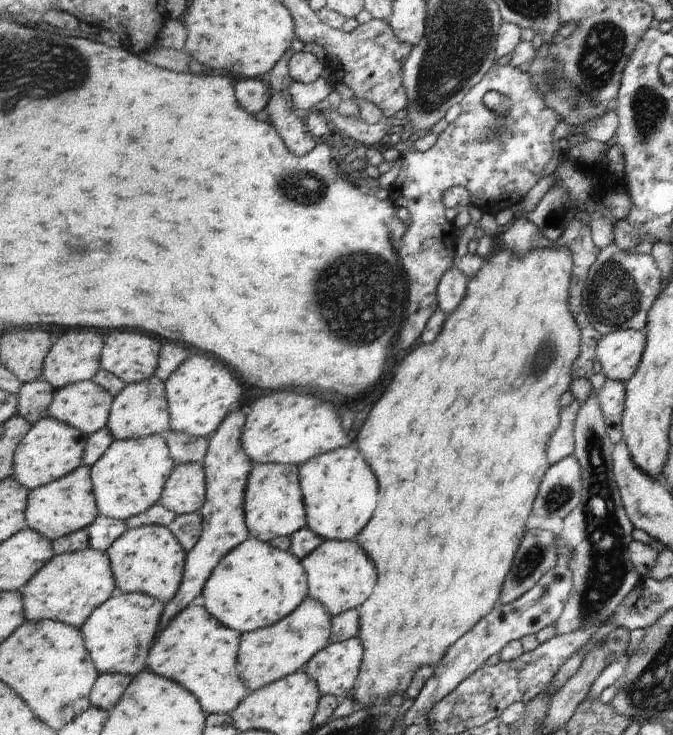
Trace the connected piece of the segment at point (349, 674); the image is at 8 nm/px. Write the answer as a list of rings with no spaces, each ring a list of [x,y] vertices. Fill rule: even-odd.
[[[361,638],[330,643],[303,669],[315,678],[323,695],[345,697],[355,688],[365,657]]]

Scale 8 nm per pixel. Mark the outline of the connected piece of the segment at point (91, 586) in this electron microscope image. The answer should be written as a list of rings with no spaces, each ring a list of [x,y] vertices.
[[[93,547],[55,555],[22,589],[26,620],[56,620],[82,628],[104,602],[118,593],[118,586],[107,551]]]

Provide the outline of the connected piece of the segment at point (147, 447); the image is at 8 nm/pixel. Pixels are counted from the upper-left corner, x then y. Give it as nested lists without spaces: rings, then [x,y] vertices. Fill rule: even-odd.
[[[164,435],[116,440],[103,458],[92,466],[92,480],[100,514],[126,521],[147,512],[159,503],[176,465]]]

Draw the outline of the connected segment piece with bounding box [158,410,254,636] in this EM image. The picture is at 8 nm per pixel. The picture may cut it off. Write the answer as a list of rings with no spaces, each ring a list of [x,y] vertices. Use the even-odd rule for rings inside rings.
[[[235,410],[208,437],[209,448],[203,460],[207,480],[207,498],[203,508],[198,512],[204,520],[201,540],[193,550],[188,551],[182,585],[175,598],[166,603],[158,628],[158,636],[165,632],[172,618],[181,614],[191,603],[200,601],[207,580],[211,578],[211,574],[214,573],[215,567],[223,560],[223,557],[251,537],[251,531],[246,523],[245,502],[246,488],[251,471],[254,469],[254,463],[243,448],[242,436],[245,428],[246,416],[241,410]]]

